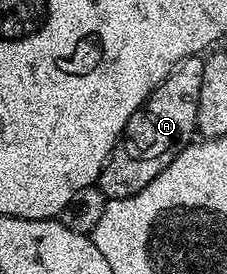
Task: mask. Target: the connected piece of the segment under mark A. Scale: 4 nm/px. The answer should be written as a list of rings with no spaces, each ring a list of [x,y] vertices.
[[[202,55],[177,62],[171,73],[153,89],[150,98],[131,115],[97,181],[97,186],[108,200],[129,198],[145,190],[145,186],[149,186],[149,182],[153,182],[153,178],[157,178],[157,174],[177,158],[180,150],[192,143],[197,132],[195,123],[201,98],[203,62]]]

